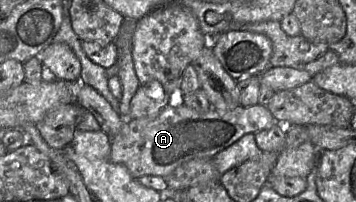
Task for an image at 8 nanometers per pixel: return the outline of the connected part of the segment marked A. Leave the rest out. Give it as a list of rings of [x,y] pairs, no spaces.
[[[169,104],[154,119],[127,119],[120,132],[111,141],[110,159],[113,163],[125,166],[133,178],[154,175],[166,178],[180,165],[193,159],[212,159],[220,151],[226,149],[248,133],[257,133],[279,124],[266,106],[254,105],[244,107],[239,105],[230,111],[218,111],[211,108],[207,112],[198,112],[184,104]]]

